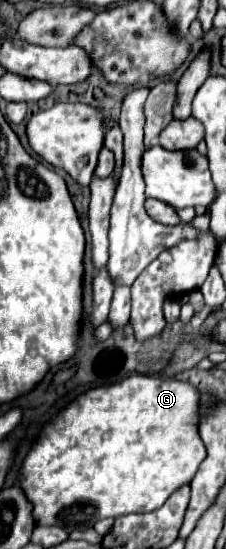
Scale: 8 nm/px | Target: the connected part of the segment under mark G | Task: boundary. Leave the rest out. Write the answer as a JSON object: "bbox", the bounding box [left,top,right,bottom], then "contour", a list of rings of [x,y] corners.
{"bbox":[18,375,206,531],"contour":[[[130,375],[120,383],[114,385],[104,385],[104,387],[96,387],[86,391],[84,395],[80,395],[78,399],[74,399],[70,405],[66,405],[42,431],[38,443],[32,447],[32,451],[26,455],[24,463],[22,463],[22,471],[18,477],[18,485],[24,489],[28,501],[34,505],[34,521],[38,525],[46,525],[46,527],[60,527],[64,531],[74,531],[74,529],[90,529],[96,521],[104,519],[104,517],[120,517],[120,515],[128,515],[128,513],[148,513],[154,509],[160,509],[164,505],[164,501],[182,485],[188,485],[196,471],[198,465],[206,459],[206,447],[198,435],[198,399],[200,399],[200,391],[188,383],[188,381],[178,381],[178,379],[164,379],[164,377],[150,377],[150,375]]]}

